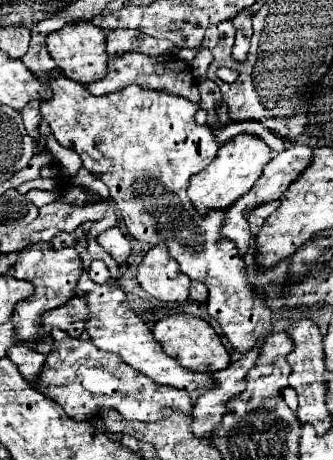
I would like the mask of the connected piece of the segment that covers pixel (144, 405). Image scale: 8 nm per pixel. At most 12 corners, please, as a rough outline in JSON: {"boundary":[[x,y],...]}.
{"boundary":[[51,330],[35,388],[71,418],[153,422],[167,386]]}

